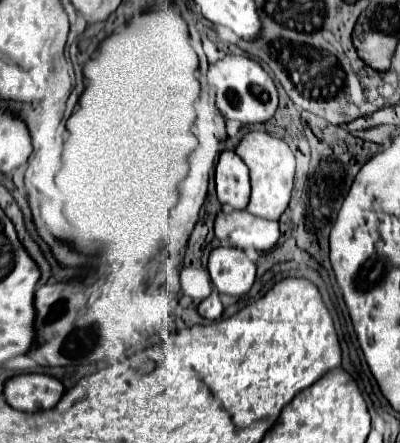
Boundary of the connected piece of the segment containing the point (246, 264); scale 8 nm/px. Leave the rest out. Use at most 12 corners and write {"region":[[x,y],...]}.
{"region":[[233,246],[209,256],[221,294],[243,296],[255,282],[255,264]]}

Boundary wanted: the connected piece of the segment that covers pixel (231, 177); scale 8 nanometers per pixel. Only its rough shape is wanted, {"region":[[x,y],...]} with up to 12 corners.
{"region":[[231,150],[219,156],[217,198],[247,208],[249,170]]}

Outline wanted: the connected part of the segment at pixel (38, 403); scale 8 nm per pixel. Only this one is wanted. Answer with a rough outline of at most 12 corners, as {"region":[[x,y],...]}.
{"region":[[47,374],[5,382],[5,400],[23,412],[51,410],[65,394]]}

